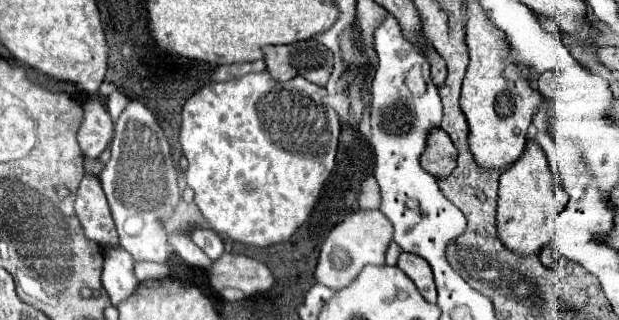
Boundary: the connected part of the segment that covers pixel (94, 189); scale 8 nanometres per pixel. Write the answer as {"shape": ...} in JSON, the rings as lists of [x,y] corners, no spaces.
{"shape":[[[95,175],[83,177],[75,199],[75,211],[87,239],[99,243],[101,247],[119,247],[119,237],[111,217],[111,209]]]}

